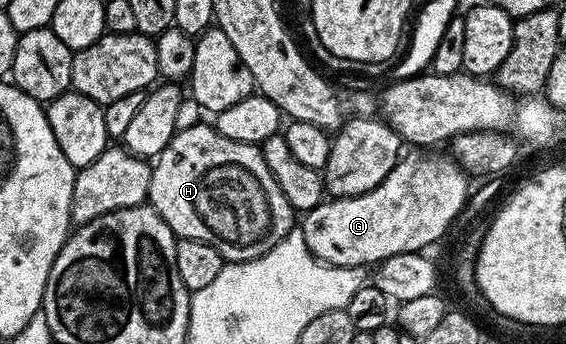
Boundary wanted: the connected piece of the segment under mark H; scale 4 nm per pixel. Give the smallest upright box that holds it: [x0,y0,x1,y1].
[148,123,296,263]

